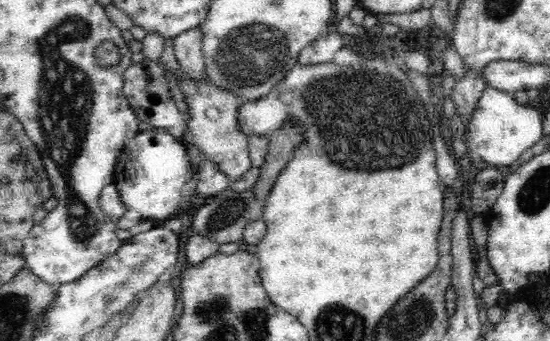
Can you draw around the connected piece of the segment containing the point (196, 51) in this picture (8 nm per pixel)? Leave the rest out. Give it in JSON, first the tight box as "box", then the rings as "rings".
{"box":[172,25,206,81],"rings":[[[199,25],[182,31],[172,39],[181,74],[188,75],[188,79],[192,81],[206,77],[204,57],[201,56],[202,31],[199,30]]]}

